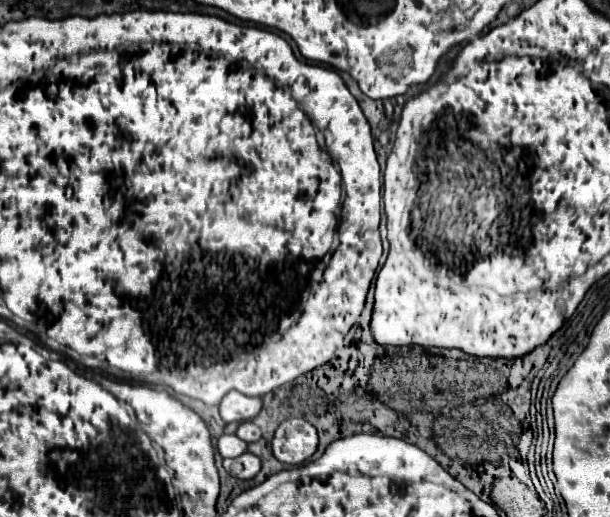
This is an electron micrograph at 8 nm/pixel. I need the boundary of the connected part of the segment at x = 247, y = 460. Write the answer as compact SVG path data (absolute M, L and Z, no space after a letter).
M246 452L238 458L226 458L224 460L224 468L230 476L240 478L240 480L250 480L260 472L260 458Z

